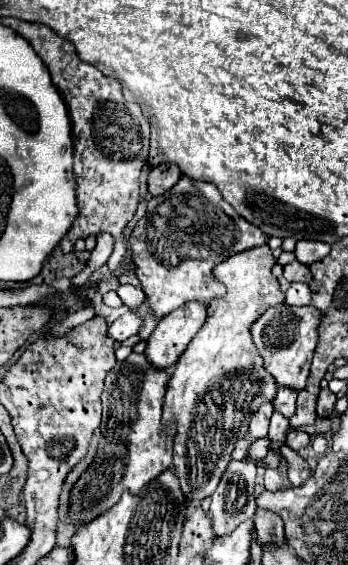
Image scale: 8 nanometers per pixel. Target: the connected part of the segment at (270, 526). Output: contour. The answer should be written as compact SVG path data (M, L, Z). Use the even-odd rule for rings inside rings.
M257 509L255 521L257 521L257 543L261 547L273 545L273 543L277 543L277 545L283 545L285 543L283 521L281 521L279 515L275 515L271 511Z

